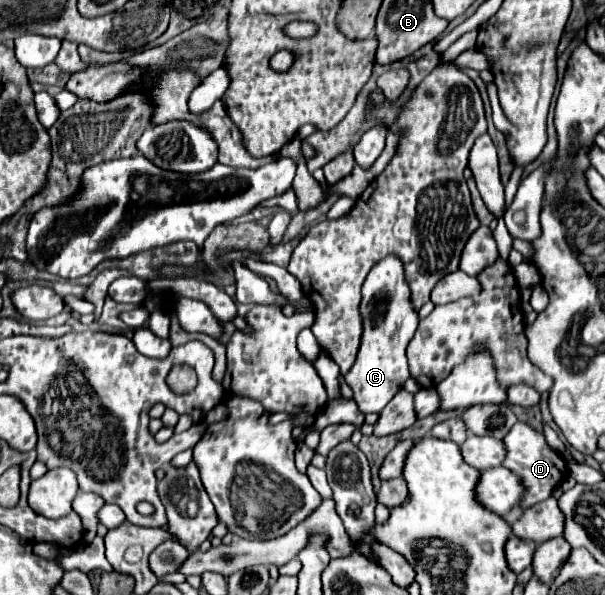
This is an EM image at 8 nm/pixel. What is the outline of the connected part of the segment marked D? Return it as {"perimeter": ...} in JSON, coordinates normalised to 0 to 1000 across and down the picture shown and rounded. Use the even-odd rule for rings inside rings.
{"perimeter":[[[853,711],[853,718],[846,718],[846,724],[840,724],[840,731],[833,734],[833,748],[836,748],[840,765],[833,768],[830,785],[843,788],[850,798],[860,802],[860,812],[866,812],[866,839],[853,849],[856,859],[866,859],[866,855],[906,839],[912,822],[932,808],[932,802],[939,795],[936,775],[902,748],[902,738],[896,728],[883,724],[869,711]]]}

